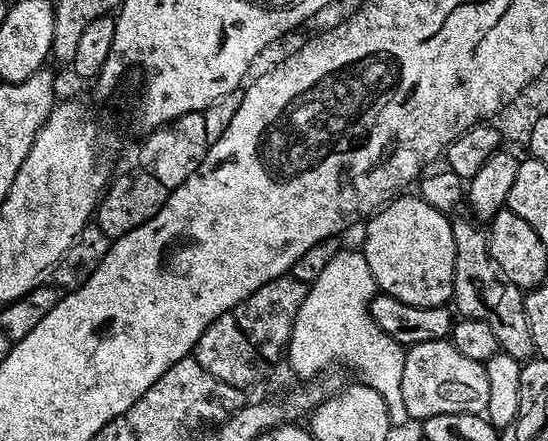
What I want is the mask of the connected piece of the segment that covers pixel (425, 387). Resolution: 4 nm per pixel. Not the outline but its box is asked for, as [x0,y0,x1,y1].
[401,339,489,422]

